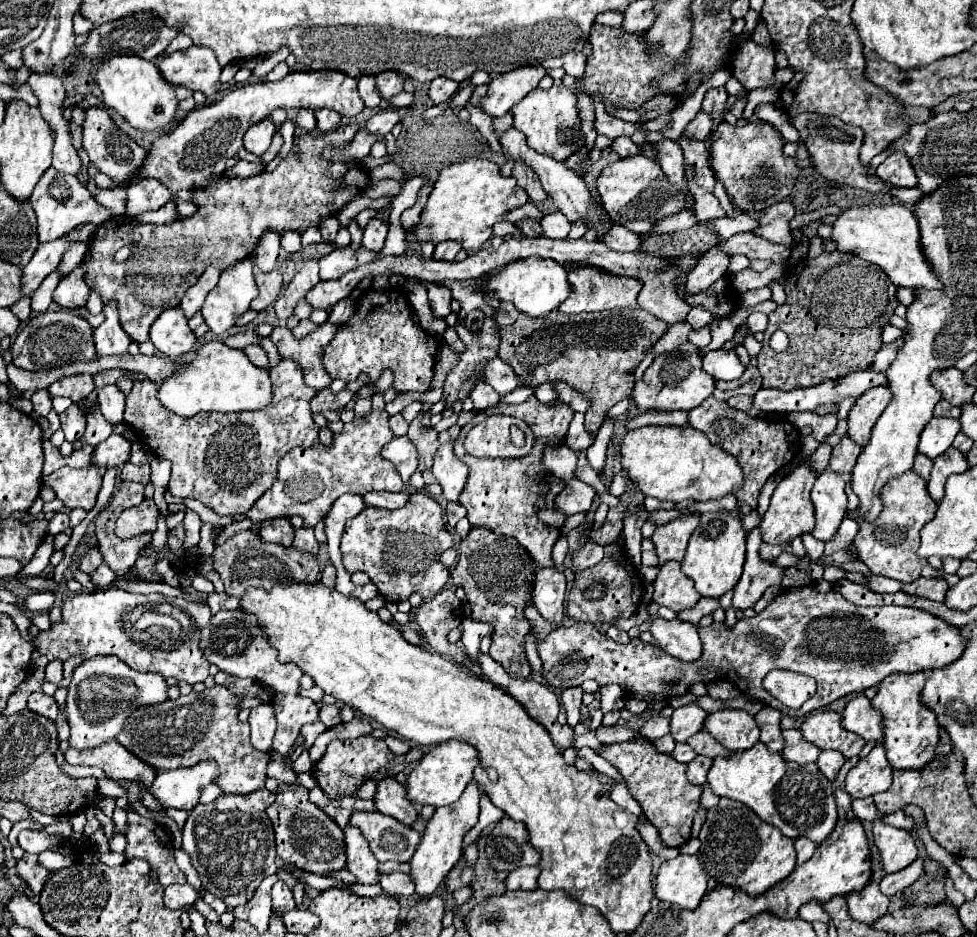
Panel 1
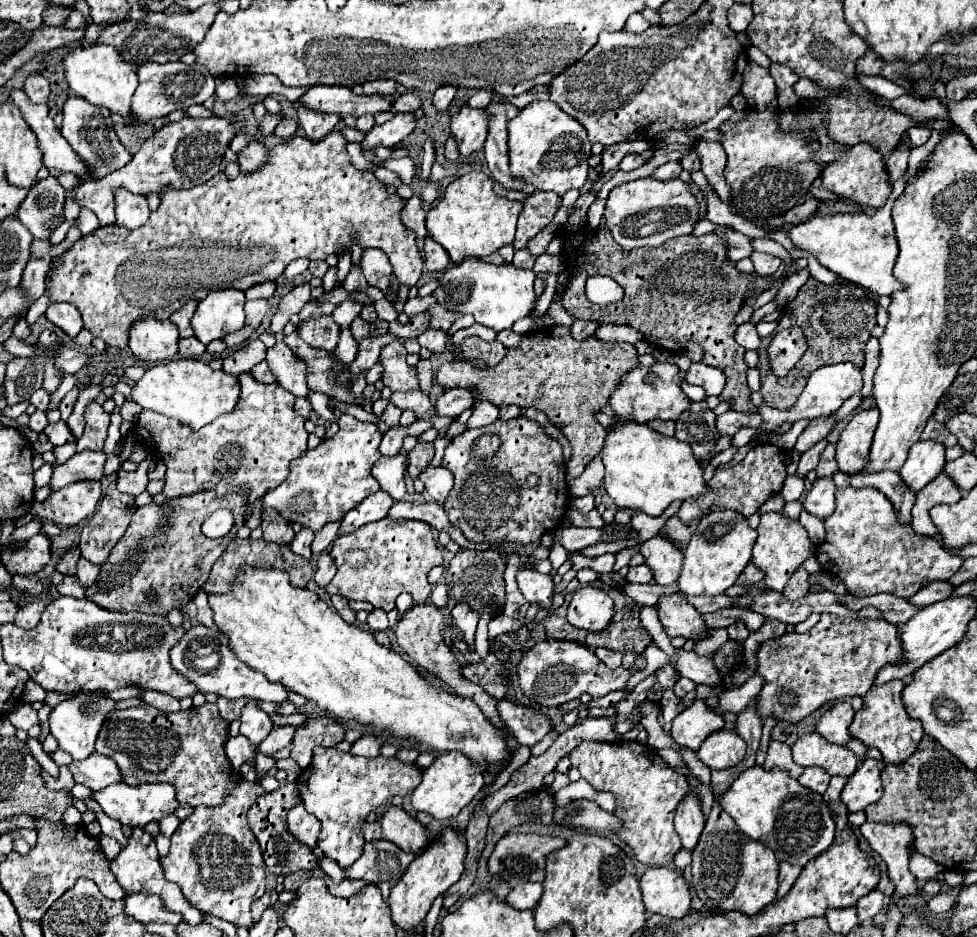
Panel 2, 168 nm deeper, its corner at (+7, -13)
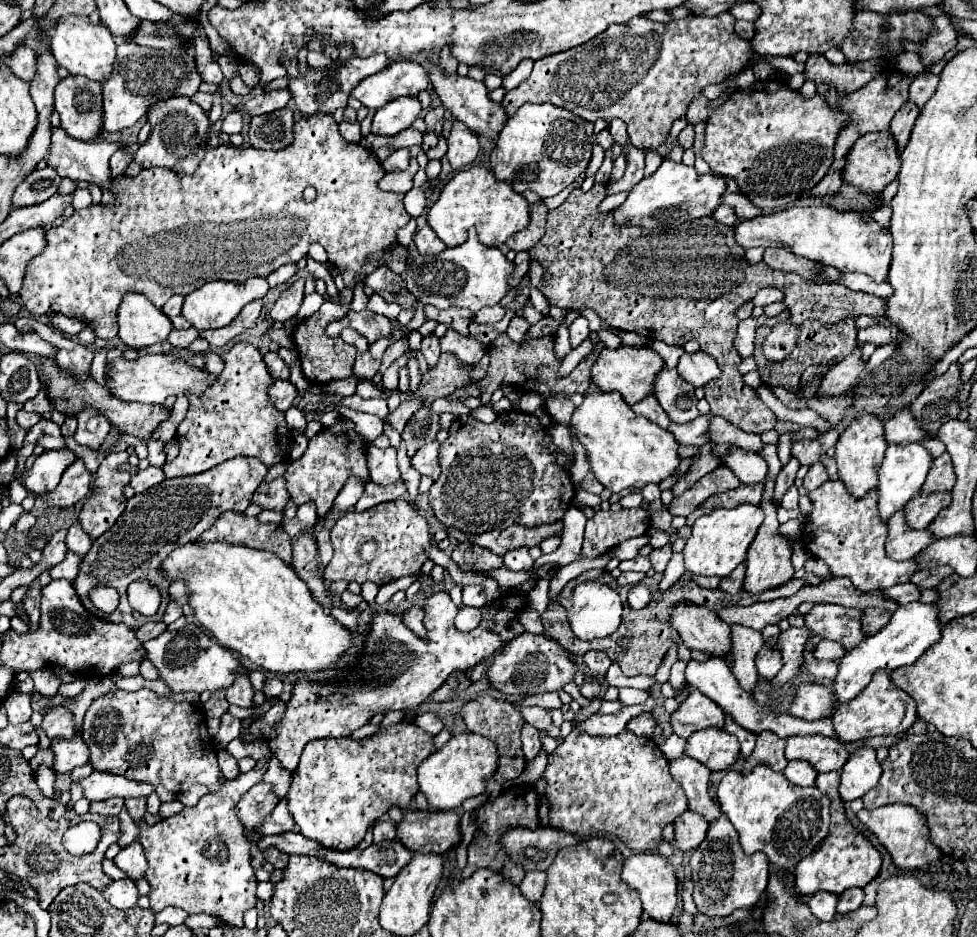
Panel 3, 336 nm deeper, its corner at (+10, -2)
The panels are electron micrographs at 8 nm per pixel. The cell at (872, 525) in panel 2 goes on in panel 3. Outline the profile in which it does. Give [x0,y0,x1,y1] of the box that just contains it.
[800,480,918,592]

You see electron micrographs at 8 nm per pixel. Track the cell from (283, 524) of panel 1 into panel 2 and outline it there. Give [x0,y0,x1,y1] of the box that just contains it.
[263,511,293,545]

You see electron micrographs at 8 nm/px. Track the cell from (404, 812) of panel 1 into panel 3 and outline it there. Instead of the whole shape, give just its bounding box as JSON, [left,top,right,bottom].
[396,810,462,854]

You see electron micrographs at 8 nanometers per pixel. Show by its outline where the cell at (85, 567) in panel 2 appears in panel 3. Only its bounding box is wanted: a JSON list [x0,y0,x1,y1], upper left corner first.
[66,522,92,556]

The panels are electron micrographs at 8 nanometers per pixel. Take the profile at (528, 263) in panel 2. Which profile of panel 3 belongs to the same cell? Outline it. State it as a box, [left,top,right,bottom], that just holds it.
[510,252,530,290]

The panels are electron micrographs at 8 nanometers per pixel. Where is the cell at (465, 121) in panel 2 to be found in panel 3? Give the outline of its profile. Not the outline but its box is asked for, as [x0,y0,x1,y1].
[446,122,478,172]

